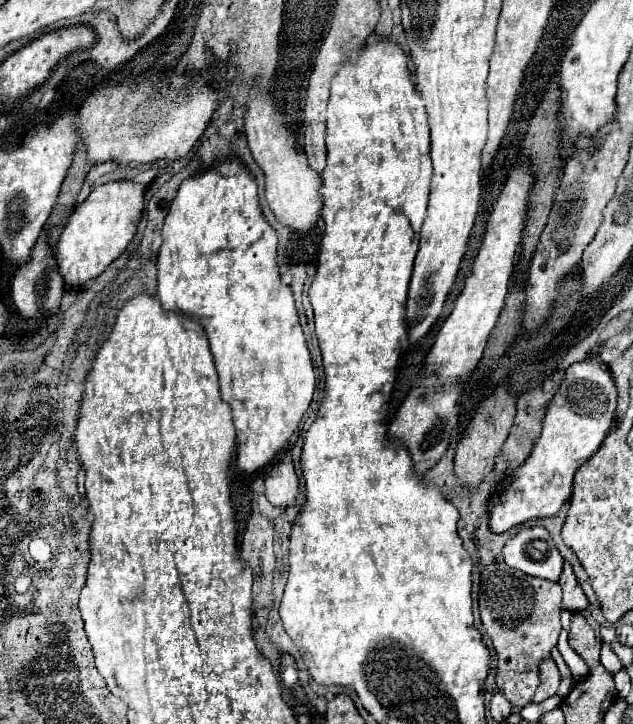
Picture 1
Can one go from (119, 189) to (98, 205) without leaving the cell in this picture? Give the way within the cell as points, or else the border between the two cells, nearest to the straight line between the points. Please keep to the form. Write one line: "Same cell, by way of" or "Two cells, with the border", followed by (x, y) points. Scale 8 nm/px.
Same cell, by way of (114, 202)

